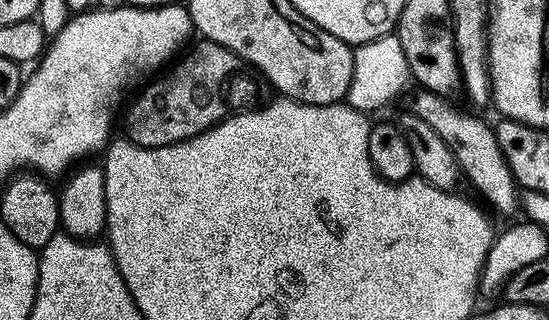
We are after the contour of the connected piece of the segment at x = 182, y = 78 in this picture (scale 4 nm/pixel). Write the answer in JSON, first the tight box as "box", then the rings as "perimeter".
{"box":[125,40,255,148],"perimeter":[[[213,40],[198,42],[165,79],[150,85],[133,102],[126,116],[125,133],[127,139],[140,148],[161,148],[188,140],[254,102],[255,69]]]}

